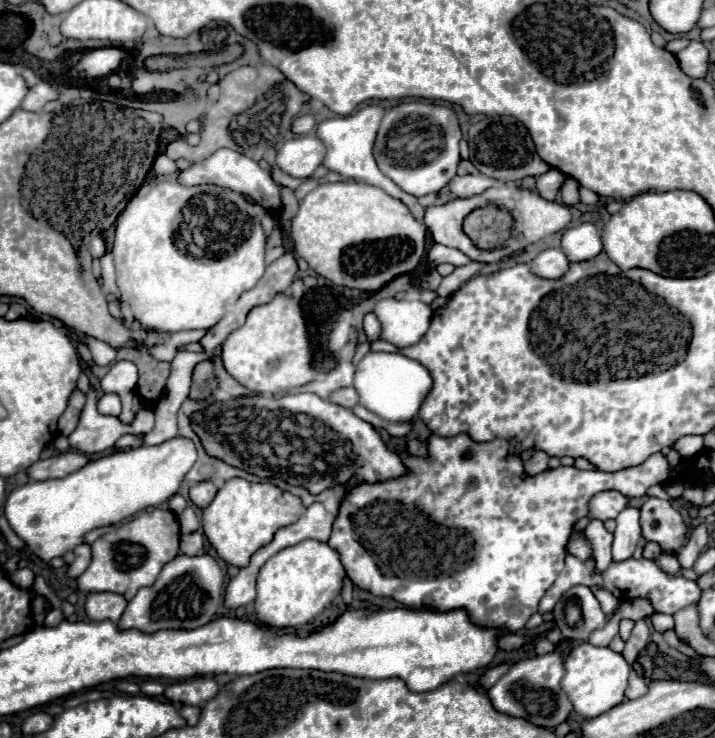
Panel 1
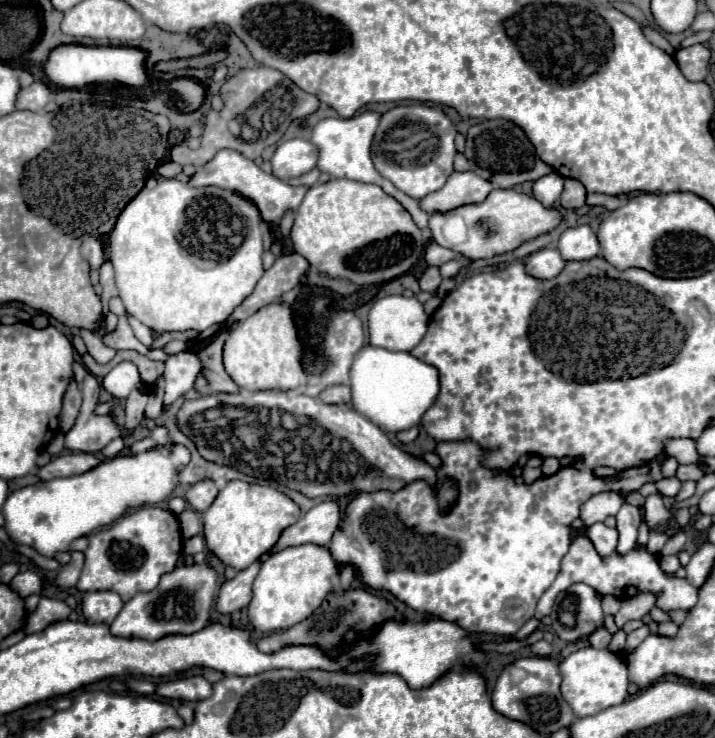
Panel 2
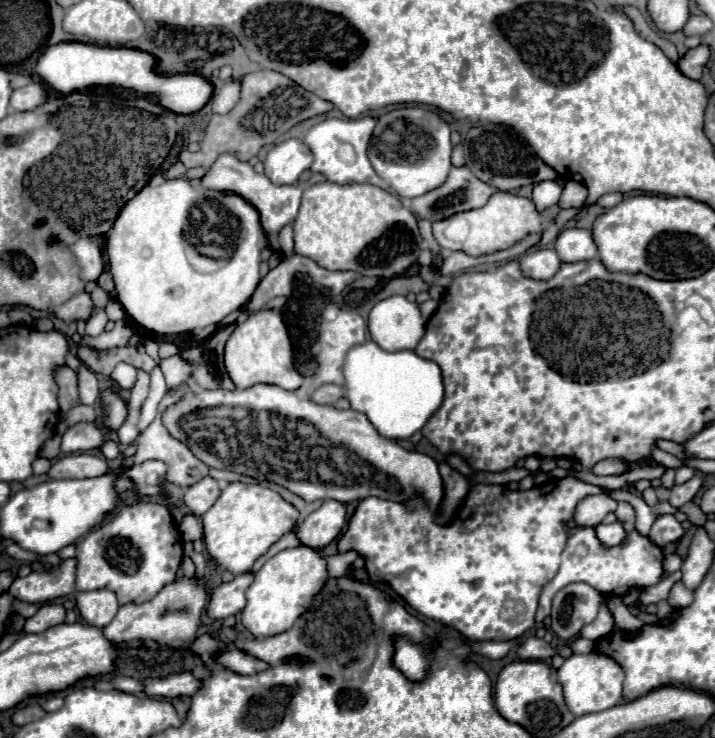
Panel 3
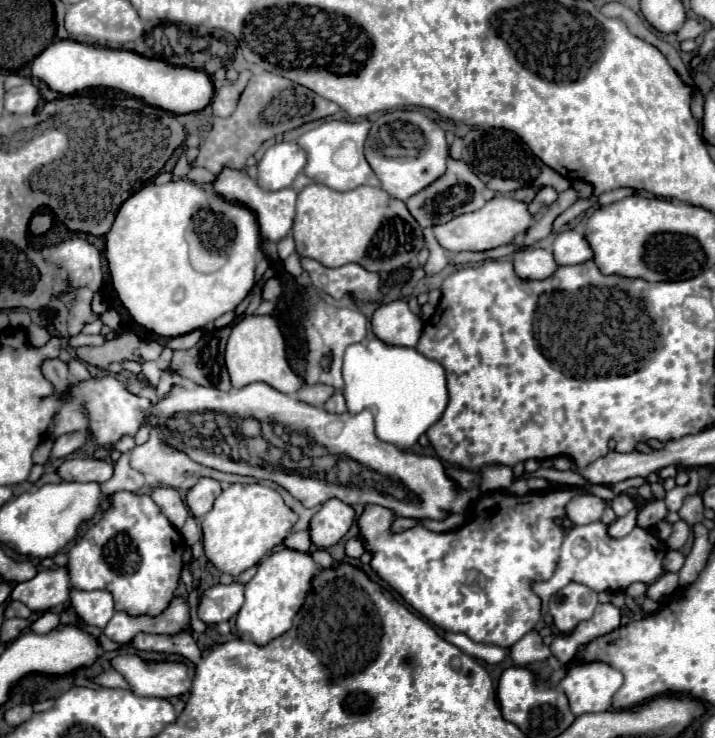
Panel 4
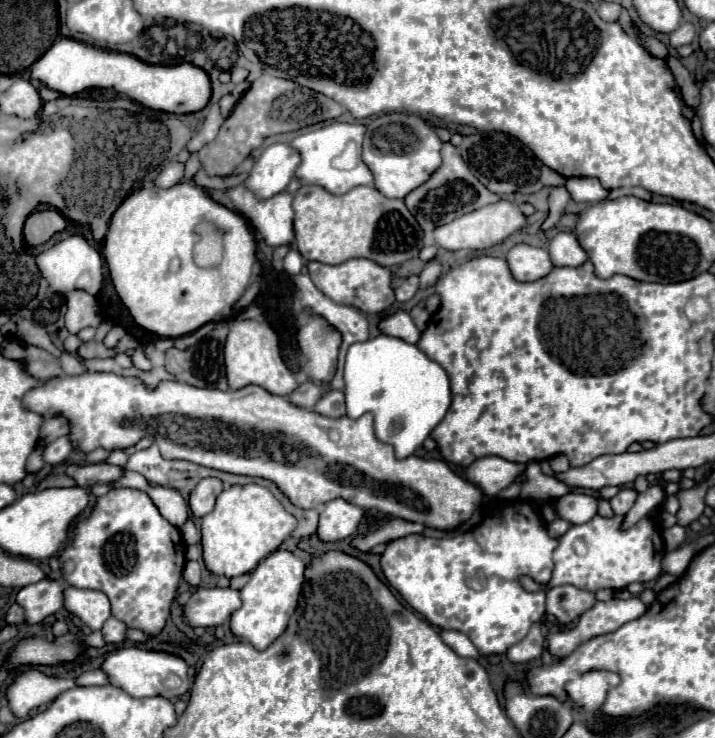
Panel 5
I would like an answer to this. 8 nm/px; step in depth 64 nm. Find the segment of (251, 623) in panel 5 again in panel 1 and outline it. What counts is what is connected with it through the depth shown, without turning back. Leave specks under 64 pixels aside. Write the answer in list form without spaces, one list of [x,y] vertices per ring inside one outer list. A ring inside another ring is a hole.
[[[304,540],[296,546],[284,548],[272,556],[258,574],[254,614],[260,624],[268,628],[300,628],[314,620],[328,604],[334,602],[342,588],[346,570],[336,550],[316,540]]]

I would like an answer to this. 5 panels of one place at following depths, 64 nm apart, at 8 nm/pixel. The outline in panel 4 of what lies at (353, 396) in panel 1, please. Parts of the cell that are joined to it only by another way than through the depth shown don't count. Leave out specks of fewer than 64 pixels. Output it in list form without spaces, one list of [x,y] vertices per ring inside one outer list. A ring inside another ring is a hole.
[[[306,384],[296,392],[298,400],[302,400],[306,404],[312,404],[312,406],[322,406],[332,394],[334,394],[334,388],[326,386],[326,384],[314,384],[314,386]]]

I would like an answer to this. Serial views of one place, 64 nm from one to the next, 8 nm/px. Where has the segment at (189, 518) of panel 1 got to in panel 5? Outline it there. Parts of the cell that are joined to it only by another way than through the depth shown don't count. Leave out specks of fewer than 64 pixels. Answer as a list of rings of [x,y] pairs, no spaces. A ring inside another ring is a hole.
[[[188,520],[188,522],[180,528],[180,532],[182,532],[186,544],[198,544],[198,542],[200,542],[200,530],[194,526],[192,520]]]

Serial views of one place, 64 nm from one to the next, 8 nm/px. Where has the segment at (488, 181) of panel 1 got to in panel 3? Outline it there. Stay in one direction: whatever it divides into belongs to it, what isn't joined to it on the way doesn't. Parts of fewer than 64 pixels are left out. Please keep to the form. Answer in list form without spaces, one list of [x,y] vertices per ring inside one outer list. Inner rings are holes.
[[[452,166],[446,182],[440,188],[434,188],[434,190],[426,192],[424,196],[416,196],[416,198],[408,200],[408,206],[418,220],[436,222],[436,220],[444,220],[448,216],[454,216],[458,212],[466,212],[466,210],[474,210],[474,208],[484,206],[494,192],[496,190],[492,186],[488,186],[480,178],[476,178],[466,166]]]

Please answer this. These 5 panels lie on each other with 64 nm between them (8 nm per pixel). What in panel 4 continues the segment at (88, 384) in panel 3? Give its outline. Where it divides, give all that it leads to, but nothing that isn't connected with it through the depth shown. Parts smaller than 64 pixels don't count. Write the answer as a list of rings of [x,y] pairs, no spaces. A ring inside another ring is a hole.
[[[78,358],[68,360],[68,370],[70,370],[70,378],[72,380],[88,380],[88,378],[92,378],[90,372],[86,370],[86,364],[80,362]]]

